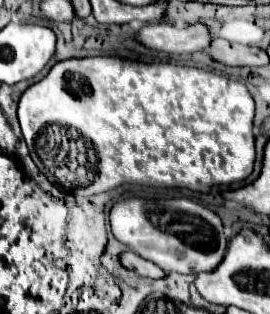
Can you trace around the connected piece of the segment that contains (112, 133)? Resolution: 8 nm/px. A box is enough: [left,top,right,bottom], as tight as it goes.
[18,57,254,193]

